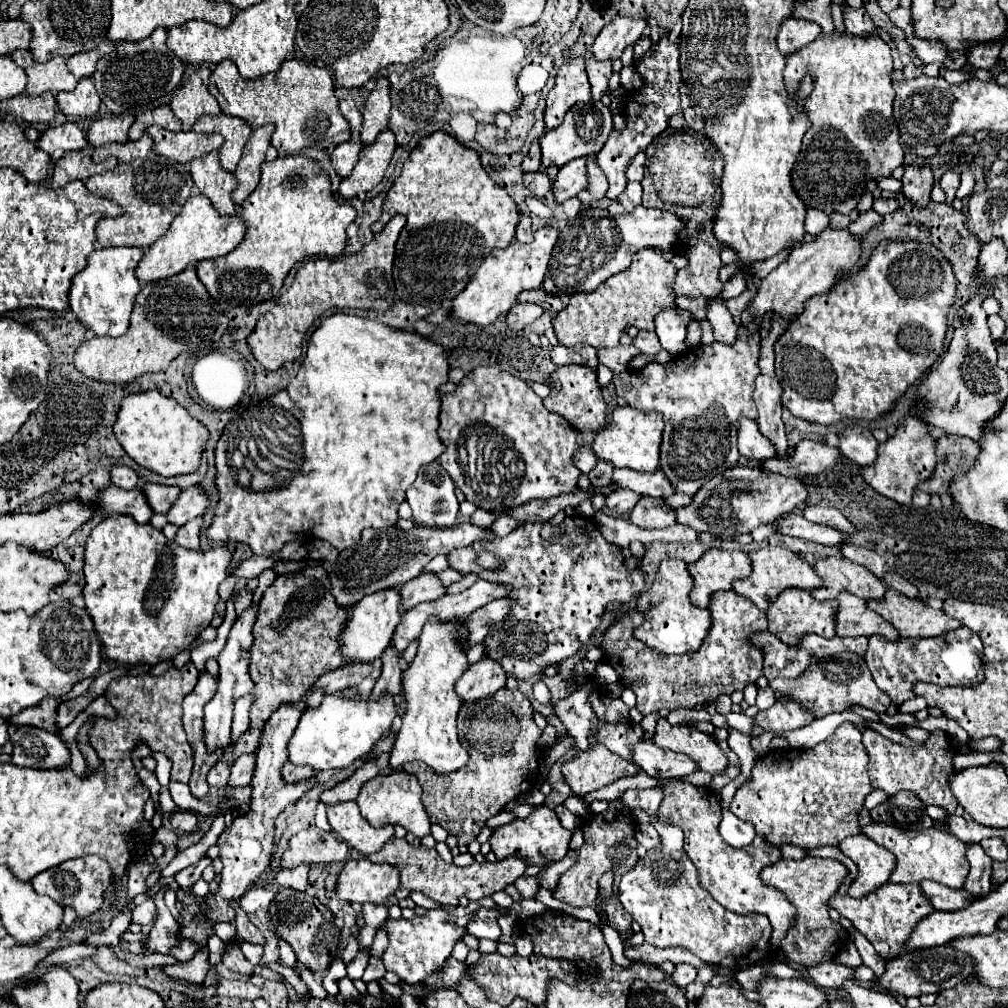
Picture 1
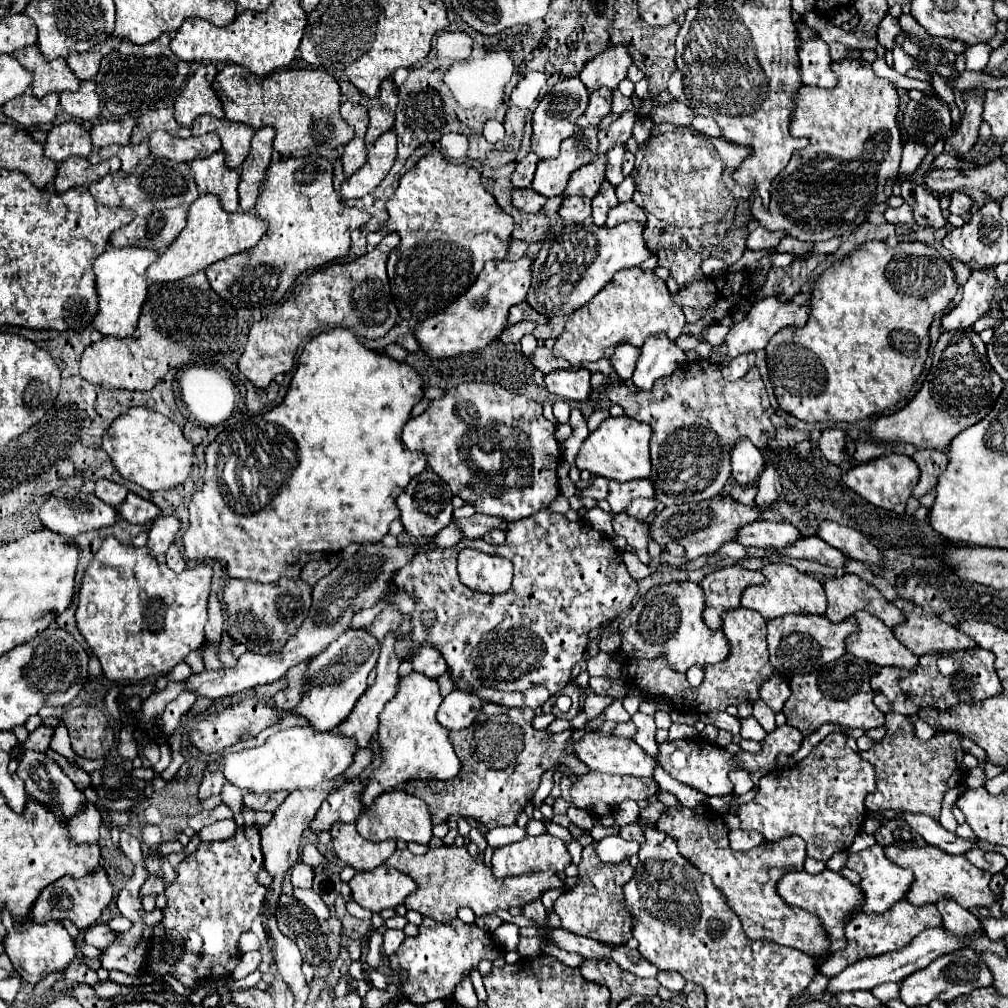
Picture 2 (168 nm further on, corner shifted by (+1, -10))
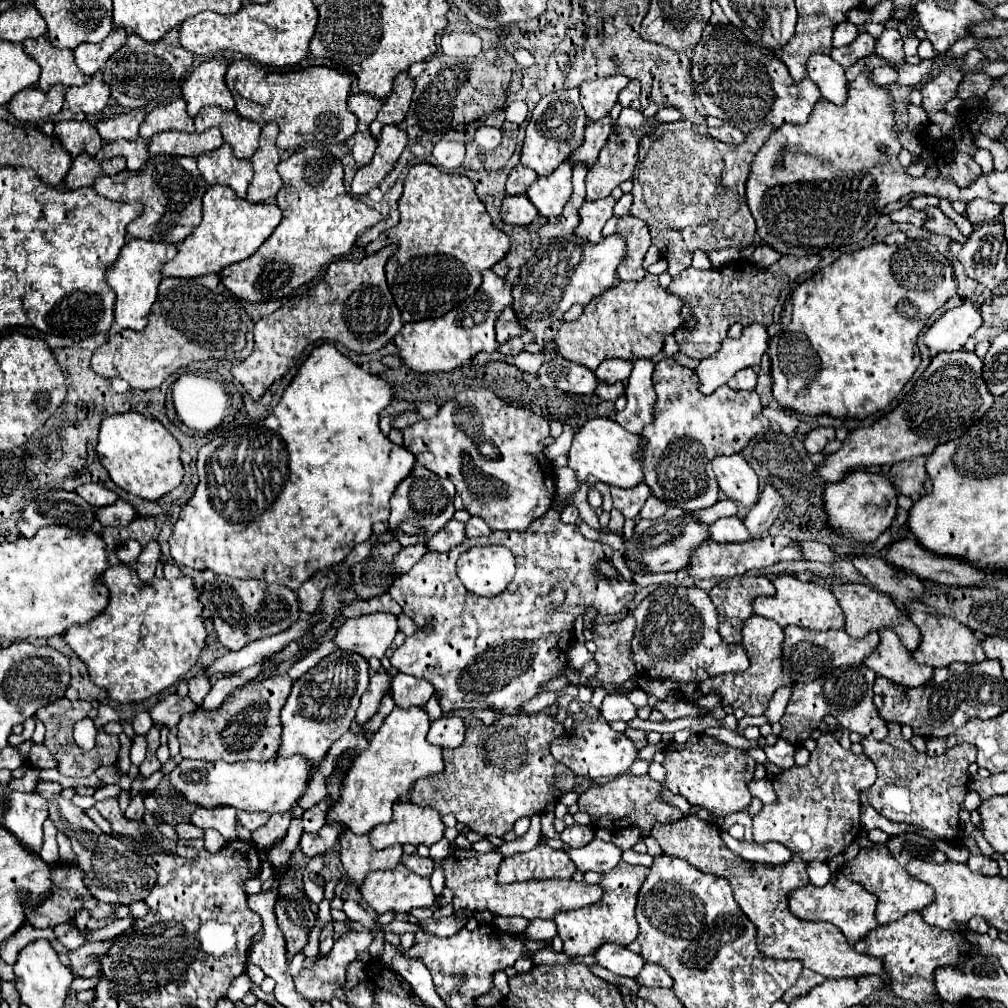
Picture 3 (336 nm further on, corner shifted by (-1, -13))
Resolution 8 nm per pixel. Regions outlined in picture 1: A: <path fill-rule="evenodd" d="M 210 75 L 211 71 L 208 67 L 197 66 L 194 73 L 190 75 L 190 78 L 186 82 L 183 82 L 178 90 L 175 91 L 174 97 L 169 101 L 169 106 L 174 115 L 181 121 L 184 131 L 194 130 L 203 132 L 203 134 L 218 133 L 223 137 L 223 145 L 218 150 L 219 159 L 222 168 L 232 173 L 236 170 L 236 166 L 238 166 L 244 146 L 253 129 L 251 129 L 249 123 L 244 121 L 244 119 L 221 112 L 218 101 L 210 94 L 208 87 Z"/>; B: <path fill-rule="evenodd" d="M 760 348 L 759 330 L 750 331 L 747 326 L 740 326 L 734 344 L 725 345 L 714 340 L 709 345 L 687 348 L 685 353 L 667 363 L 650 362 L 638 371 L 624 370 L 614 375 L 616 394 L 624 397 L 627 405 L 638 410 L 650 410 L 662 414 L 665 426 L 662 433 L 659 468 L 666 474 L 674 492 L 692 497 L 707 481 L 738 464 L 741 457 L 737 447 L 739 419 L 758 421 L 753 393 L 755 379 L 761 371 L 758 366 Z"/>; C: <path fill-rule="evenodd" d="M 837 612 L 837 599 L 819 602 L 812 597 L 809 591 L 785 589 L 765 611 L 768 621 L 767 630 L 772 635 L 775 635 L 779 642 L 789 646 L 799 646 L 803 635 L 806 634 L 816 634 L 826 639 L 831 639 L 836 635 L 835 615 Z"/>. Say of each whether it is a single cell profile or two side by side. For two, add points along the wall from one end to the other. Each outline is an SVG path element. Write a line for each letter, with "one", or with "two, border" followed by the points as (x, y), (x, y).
A: two, border (220, 112), (217, 114), (202, 114), (193, 123), (193, 129)
B: one
C: one

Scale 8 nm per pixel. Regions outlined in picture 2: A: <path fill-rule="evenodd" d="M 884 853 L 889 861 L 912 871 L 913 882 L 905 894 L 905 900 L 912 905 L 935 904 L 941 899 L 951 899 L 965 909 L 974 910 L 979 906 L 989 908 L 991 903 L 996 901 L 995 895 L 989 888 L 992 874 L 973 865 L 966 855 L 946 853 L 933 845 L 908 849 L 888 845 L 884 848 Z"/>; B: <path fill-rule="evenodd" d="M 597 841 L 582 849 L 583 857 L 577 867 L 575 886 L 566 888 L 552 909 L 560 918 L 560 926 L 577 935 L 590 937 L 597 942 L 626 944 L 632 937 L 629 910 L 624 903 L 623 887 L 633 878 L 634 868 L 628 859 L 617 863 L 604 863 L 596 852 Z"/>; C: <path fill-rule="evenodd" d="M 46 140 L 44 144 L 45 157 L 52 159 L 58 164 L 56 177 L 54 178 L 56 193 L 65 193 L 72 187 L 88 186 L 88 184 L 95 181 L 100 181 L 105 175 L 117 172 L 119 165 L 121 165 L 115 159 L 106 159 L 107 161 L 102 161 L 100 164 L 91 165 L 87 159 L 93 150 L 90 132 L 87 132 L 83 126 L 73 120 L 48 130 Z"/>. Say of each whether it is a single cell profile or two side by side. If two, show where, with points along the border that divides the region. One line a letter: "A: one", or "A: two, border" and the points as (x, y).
A: one
B: one
C: two, border (86, 158), (72, 155), (58, 164)

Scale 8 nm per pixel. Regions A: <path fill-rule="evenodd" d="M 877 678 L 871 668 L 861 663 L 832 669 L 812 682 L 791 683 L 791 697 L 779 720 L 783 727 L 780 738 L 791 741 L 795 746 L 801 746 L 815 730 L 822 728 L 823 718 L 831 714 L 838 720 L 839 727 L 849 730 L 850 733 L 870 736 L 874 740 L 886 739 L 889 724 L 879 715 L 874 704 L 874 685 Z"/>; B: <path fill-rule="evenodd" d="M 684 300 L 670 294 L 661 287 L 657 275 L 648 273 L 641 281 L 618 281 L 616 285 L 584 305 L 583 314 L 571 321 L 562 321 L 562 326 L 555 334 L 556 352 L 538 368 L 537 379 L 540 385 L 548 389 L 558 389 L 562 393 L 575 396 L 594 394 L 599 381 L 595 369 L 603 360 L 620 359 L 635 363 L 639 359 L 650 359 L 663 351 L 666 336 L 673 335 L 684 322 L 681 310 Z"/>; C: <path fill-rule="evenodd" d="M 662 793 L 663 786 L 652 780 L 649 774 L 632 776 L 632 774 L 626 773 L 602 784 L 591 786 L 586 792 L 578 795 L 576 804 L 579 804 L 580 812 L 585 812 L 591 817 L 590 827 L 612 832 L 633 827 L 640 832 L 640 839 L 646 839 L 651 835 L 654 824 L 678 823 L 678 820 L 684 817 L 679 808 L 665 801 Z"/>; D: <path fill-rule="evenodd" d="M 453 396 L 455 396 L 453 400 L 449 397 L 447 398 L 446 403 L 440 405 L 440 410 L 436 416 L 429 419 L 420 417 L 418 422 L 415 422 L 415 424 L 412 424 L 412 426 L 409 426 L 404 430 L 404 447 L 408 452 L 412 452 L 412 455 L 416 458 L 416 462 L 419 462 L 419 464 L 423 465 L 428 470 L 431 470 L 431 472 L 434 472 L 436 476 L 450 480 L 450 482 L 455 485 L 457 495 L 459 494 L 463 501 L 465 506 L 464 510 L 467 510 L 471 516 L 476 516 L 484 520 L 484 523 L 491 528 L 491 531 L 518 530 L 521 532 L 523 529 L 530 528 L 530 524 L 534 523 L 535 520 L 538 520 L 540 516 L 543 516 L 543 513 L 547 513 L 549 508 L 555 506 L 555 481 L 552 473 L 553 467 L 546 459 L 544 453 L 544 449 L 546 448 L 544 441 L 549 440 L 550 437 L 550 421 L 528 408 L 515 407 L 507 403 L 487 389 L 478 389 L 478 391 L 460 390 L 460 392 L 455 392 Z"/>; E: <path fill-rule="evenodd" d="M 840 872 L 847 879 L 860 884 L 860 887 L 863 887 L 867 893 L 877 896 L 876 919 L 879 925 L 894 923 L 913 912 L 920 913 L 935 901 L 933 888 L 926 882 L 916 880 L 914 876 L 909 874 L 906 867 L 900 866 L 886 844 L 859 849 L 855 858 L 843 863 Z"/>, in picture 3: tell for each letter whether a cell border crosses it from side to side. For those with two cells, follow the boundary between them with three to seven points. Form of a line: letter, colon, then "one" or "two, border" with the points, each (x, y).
A: one
B: two, border (556, 351), (558, 350), (568, 359), (581, 363), (593, 371)
C: one
D: one
E: one

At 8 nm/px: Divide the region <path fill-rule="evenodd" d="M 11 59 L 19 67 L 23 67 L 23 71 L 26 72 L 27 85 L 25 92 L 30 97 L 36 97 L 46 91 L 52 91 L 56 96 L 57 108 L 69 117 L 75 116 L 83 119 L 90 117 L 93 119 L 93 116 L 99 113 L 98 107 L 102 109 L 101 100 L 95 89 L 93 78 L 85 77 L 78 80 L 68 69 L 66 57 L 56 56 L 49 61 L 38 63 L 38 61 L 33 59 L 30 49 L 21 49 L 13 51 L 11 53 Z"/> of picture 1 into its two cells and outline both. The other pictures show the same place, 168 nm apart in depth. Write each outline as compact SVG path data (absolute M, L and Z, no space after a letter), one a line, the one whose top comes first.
M30 49L11 53L11 59L26 72L26 94L36 97L46 91L57 94L59 91L74 91L78 78L67 67L67 58L56 56L49 61L38 63L33 59Z
M91 77L79 79L74 91L59 91L55 96L57 108L69 117L93 119L93 116L99 113L98 107L102 109L100 97Z

